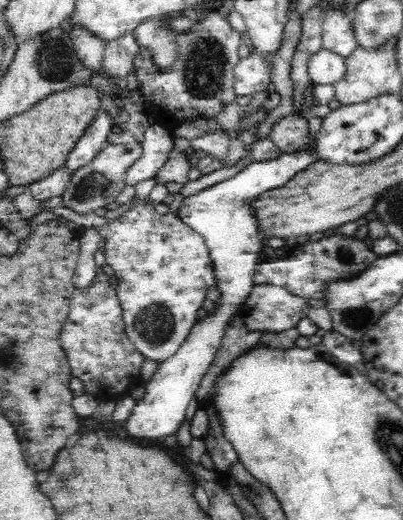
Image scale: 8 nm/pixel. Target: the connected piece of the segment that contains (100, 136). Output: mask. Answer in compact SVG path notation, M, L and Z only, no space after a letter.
M98 110L98 116L88 124L86 132L80 136L63 164L70 174L88 164L90 160L94 160L96 154L106 148L108 144L106 137L112 127L113 124L108 118L108 113L105 110Z

